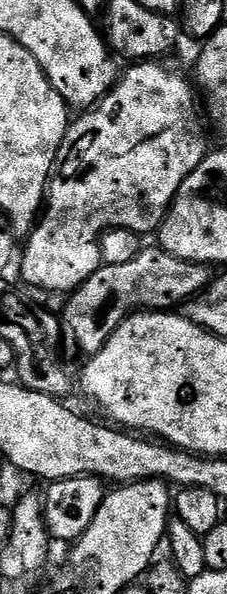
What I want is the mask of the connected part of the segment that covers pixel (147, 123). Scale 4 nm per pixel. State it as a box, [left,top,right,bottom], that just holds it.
[20,60,208,292]

